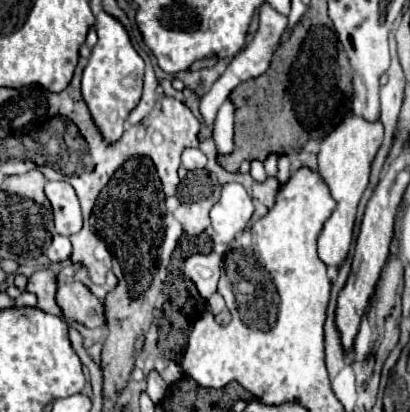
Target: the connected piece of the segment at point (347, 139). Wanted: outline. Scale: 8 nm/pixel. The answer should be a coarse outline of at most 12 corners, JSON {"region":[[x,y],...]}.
{"region":[[351,110],[323,138],[319,176],[337,202],[319,258],[347,260],[359,200],[383,142]]}

